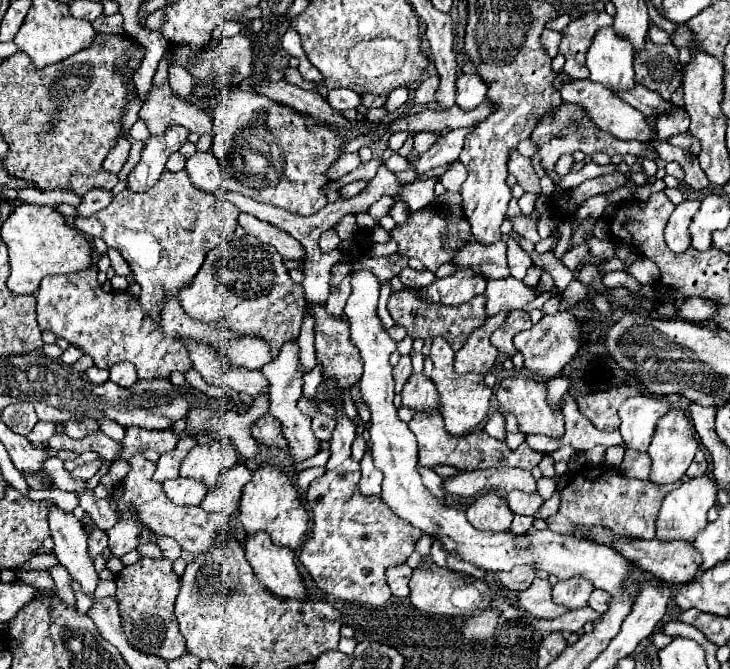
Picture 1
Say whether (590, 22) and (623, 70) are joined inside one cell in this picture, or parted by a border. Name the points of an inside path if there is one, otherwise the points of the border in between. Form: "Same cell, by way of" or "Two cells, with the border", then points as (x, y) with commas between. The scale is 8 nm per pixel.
Two cells, with the border (589, 78), (590, 73), (586, 66), (587, 51), (597, 31), (600, 31), (603, 27), (613, 26)

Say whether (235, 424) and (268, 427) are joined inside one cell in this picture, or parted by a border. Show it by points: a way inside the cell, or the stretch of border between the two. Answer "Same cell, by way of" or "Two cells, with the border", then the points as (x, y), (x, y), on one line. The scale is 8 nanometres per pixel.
Two cells, with the border (260, 445), (258, 444), (258, 442), (256, 442), (256, 439), (252, 437), (251, 427), (260, 417), (263, 417), (268, 413)

